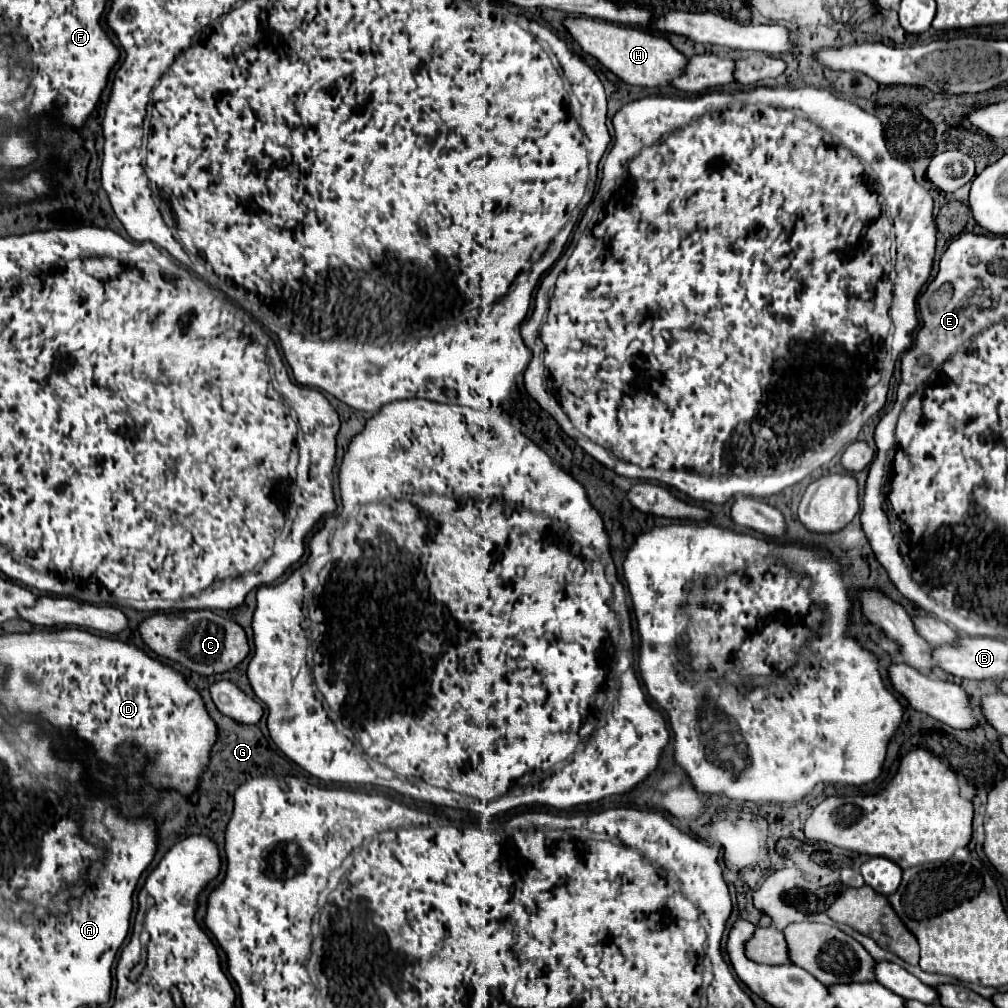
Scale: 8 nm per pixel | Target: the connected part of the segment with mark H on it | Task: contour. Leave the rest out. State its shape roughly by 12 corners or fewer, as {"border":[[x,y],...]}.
{"border":[[593,18],[563,26],[631,86],[671,84],[687,58],[665,36]]}

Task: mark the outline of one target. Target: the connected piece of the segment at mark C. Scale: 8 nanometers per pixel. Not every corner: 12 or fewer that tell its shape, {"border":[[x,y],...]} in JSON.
{"border":[[211,610],[141,622],[161,658],[203,676],[249,654],[245,630]]}

